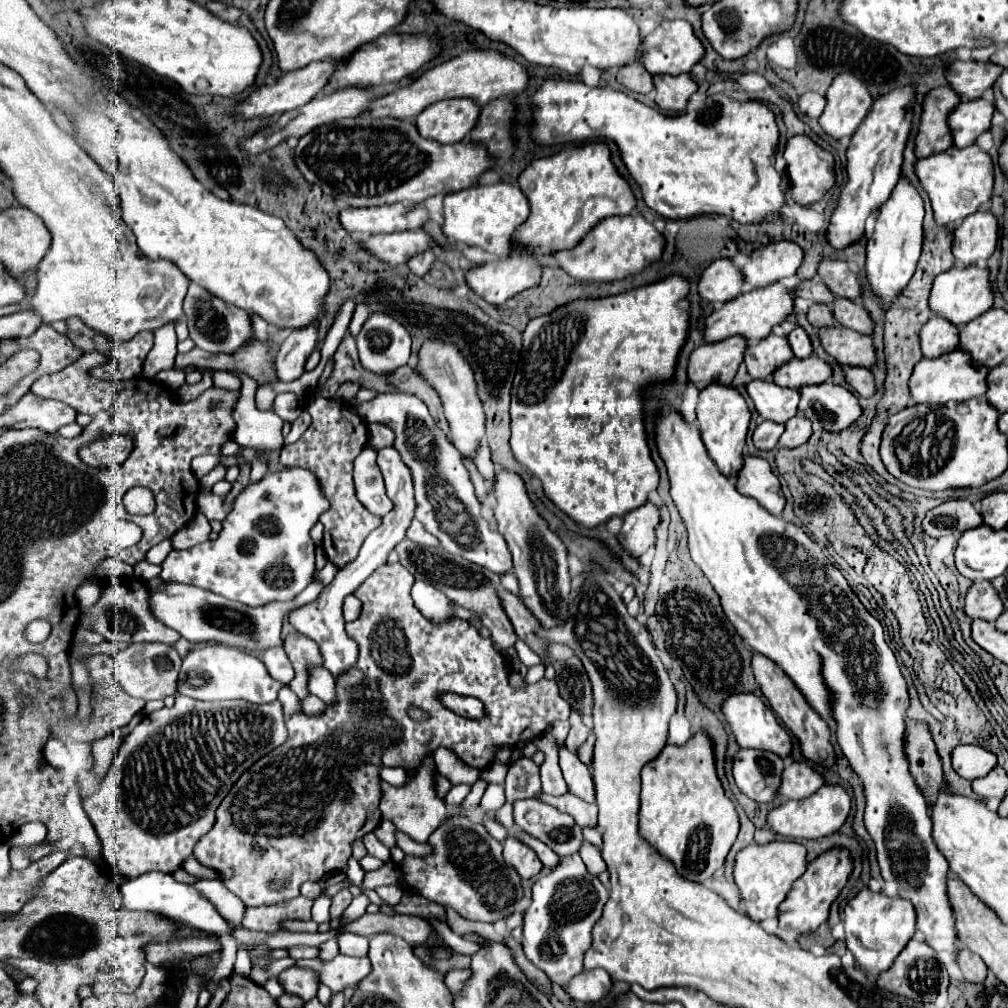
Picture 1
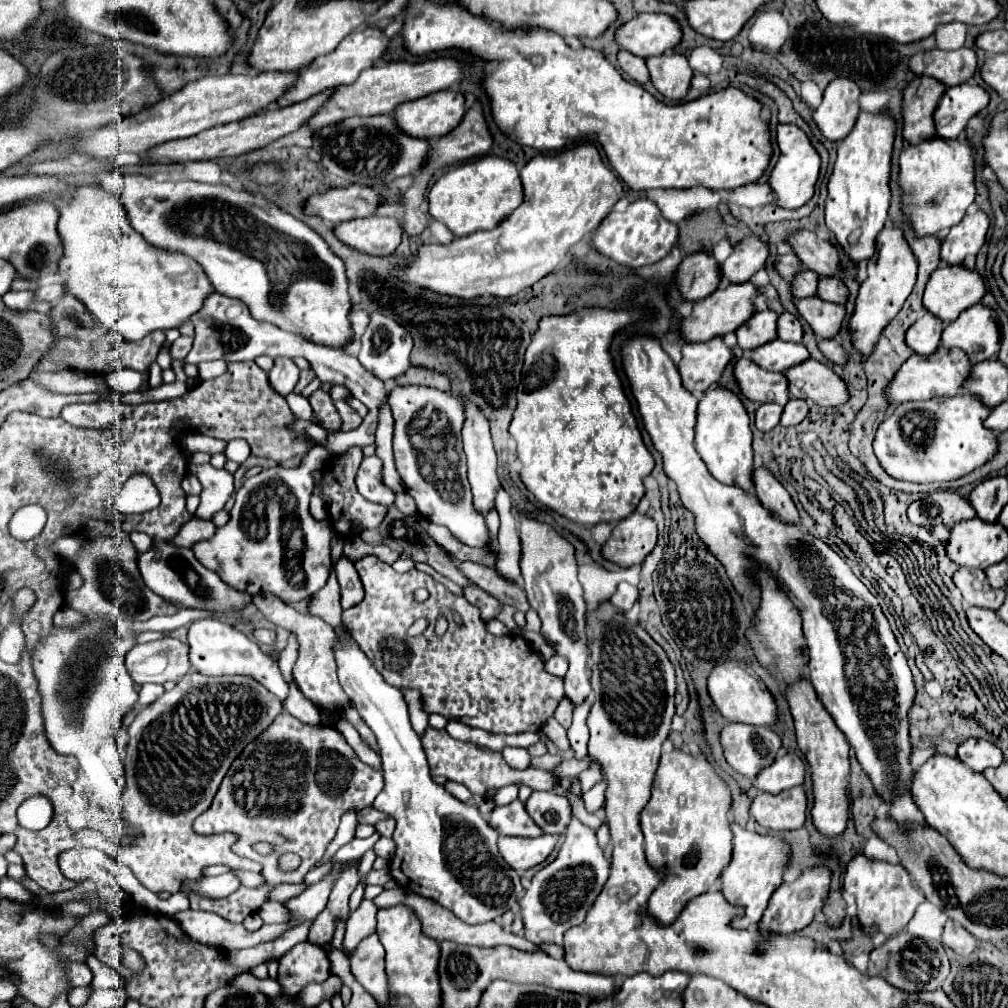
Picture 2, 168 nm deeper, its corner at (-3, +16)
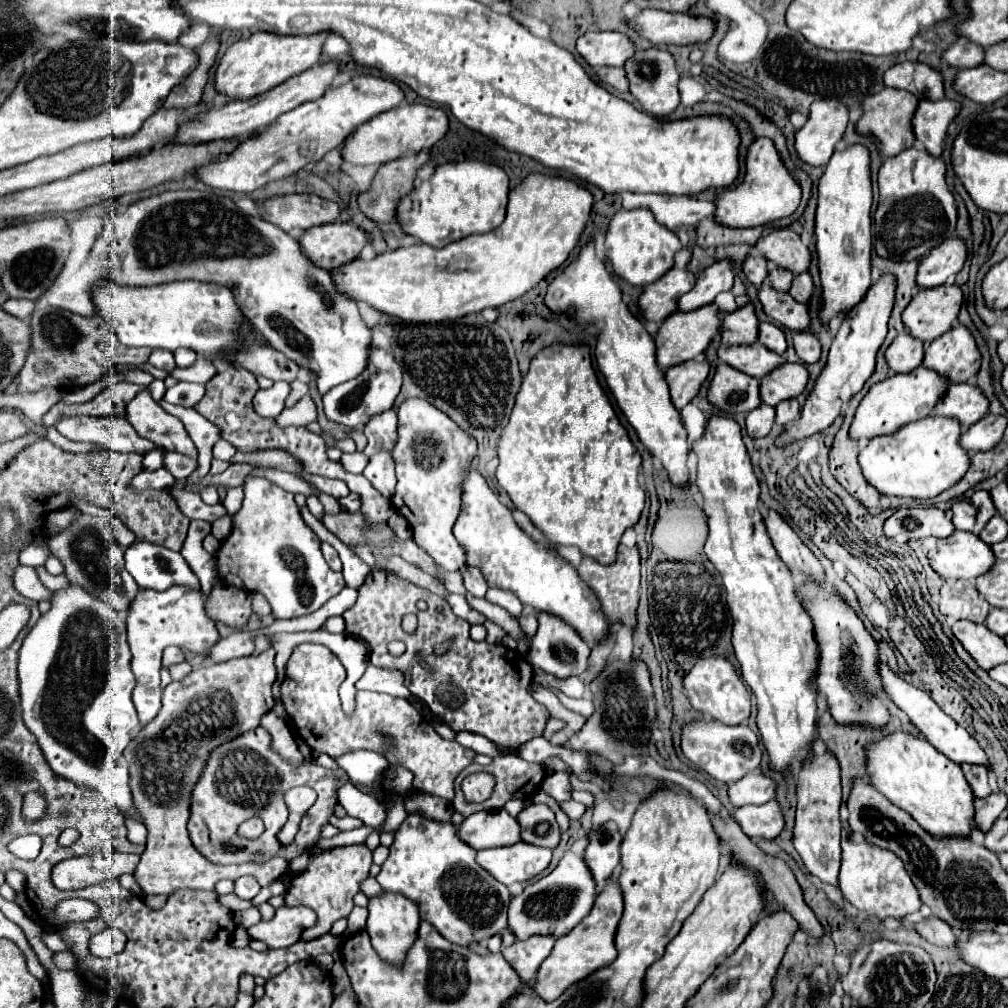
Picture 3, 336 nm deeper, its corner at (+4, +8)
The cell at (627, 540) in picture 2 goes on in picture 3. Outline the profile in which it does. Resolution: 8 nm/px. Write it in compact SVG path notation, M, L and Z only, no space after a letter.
M619 546L617 552L617 564L611 564L609 568L603 568L601 564L589 560L587 556L581 560L581 564L577 566L577 574L581 576L581 580L585 580L599 596L601 600L601 608L605 612L605 616L609 618L609 622L613 624L623 624L631 630L635 630L637 626L637 604L639 604L639 552L637 548L627 548L627 546Z

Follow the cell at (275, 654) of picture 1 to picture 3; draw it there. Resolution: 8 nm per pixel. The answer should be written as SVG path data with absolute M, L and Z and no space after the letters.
M237 630L233 632L231 636L225 636L221 638L209 652L209 660L213 662L227 662L227 660L233 660L233 658L243 658L243 656L249 656L253 654L253 636L257 632L251 632L251 630Z

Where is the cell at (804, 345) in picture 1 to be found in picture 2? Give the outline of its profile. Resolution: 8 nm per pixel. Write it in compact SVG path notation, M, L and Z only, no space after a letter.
M790 312L780 314L780 318L778 318L778 336L782 340L800 342L802 334L804 334L802 332L802 324L800 324L800 320L794 314L790 314Z

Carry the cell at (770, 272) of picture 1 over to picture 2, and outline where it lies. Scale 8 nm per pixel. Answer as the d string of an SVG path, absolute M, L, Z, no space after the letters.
M750 234L734 246L734 252L722 264L722 276L738 284L748 282L760 268L766 266L768 254L768 242L756 234Z

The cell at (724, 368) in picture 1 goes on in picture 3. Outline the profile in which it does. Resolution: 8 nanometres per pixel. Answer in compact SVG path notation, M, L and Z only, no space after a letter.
M705 358L689 360L665 370L671 402L677 410L681 410L685 404L689 404L697 396L707 374L709 374L709 362Z

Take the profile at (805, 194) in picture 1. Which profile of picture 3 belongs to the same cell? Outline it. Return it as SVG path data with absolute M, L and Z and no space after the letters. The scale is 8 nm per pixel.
M753 140L745 156L745 176L735 188L715 196L715 222L729 228L753 228L791 216L801 200L801 188L785 170L771 140Z

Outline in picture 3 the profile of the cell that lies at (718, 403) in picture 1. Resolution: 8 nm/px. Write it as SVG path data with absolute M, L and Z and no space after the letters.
M711 416L705 434L695 442L693 452L699 458L697 468L697 488L703 496L703 510L707 514L709 538L705 542L705 554L713 566L723 576L727 588L727 604L733 618L733 648L741 664L741 674L745 684L753 690L757 698L757 718L755 724L761 732L763 746L769 754L769 768L775 772L789 772L793 762L799 764L807 760L813 744L817 740L817 666L819 648L813 630L813 620L797 596L797 580L785 568L779 558L769 534L765 530L759 512L759 484L753 474L749 454L741 440L741 428L735 420L723 416Z

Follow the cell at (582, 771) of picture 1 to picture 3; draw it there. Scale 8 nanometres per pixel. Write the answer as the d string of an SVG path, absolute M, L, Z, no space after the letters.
M574 800L559 802L559 804L571 820L578 820L586 810L585 805L575 802Z

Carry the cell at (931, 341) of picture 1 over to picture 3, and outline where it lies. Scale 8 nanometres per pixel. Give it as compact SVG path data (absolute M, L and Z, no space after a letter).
M899 334L893 344L885 352L887 364L897 374L909 374L917 366L921 366L923 360L923 344L917 344L909 334Z

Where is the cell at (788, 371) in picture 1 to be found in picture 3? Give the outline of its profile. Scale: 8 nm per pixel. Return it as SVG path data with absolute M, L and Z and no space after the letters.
M757 342L749 346L719 346L717 356L721 362L753 378L763 378L769 370L783 364L783 358L779 358L775 352L767 352L767 348Z

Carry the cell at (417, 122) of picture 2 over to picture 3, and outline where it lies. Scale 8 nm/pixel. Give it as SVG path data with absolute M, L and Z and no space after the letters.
M405 104L389 112L381 112L369 122L357 126L353 134L343 142L341 158L343 162L353 166L373 166L373 164L381 166L401 158L407 152L421 152L435 146L435 142L445 136L447 128L449 124L443 110L425 104Z

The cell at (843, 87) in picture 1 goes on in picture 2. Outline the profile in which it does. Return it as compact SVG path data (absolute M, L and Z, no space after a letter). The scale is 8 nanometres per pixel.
M834 78L824 90L824 100L814 110L814 122L828 140L840 142L856 124L860 114L860 86L850 78Z

